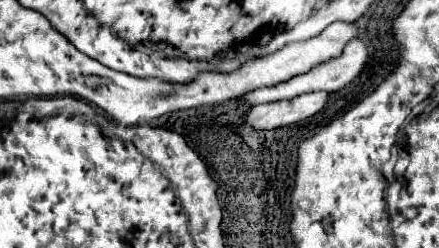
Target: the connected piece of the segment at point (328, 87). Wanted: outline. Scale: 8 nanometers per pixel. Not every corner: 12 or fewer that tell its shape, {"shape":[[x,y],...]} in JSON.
{"shape":[[359,38],[343,54],[287,82],[241,96],[249,104],[307,92],[339,92],[359,76],[367,48]]}

